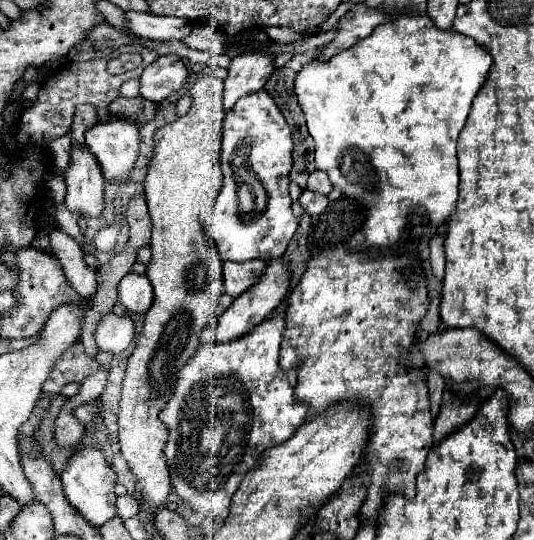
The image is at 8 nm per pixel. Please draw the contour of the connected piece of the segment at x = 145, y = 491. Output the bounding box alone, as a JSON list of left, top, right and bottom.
[119,74,225,510]

